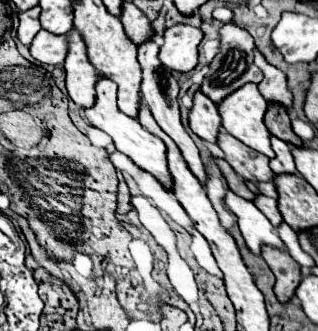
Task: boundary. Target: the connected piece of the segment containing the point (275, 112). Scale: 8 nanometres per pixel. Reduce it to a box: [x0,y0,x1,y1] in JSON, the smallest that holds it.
[266,103,302,145]

